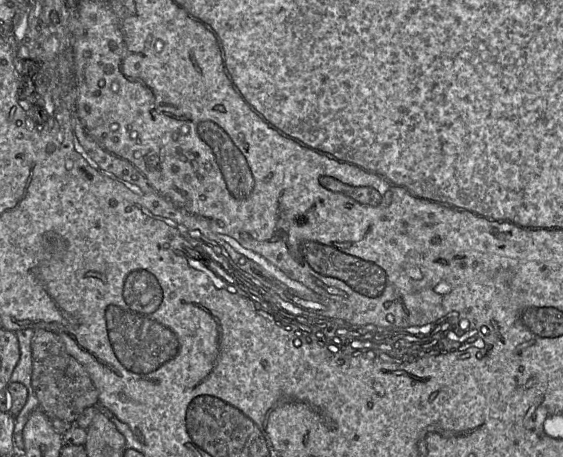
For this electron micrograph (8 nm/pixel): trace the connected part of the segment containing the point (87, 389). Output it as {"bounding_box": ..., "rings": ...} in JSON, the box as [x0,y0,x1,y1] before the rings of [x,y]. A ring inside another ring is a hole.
{"bounding_box":[32,330,99,424],"rings":[[[34,330],[32,349],[32,387],[39,407],[49,418],[75,424],[88,407],[99,404],[99,395],[85,368],[67,351],[62,340],[53,332]]]}

